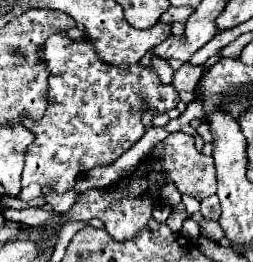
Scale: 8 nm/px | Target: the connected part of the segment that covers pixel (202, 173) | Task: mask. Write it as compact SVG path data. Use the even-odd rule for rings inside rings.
M172 132L162 140L164 144L164 154L158 158L146 156L134 172L126 178L120 178L116 184L100 188L100 190L86 190L78 196L74 206L64 212L58 218L58 224L50 224L44 228L40 240L42 242L54 242L58 240L62 226L68 222L80 222L84 218L100 218L104 222L104 230L116 240L124 242L126 238L134 238L142 226L152 218L154 208L160 204L160 180L170 180L178 188L180 194L188 194L196 200L204 200L216 192L216 170L214 170L214 160L212 156L204 156L202 152L196 150L194 138L184 132Z

